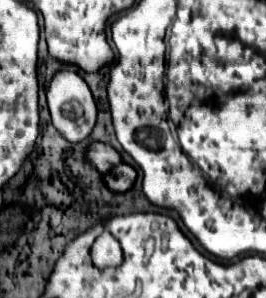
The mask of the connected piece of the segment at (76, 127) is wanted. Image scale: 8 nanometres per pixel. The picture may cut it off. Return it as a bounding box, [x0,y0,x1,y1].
[47,68,97,142]

